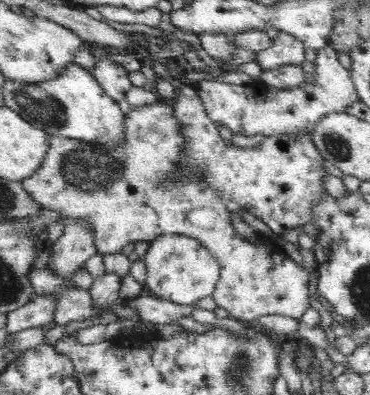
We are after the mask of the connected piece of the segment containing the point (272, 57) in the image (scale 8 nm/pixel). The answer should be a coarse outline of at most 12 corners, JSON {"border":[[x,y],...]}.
{"border":[[278,32],[272,45],[256,53],[263,69],[301,66],[306,47]]}

